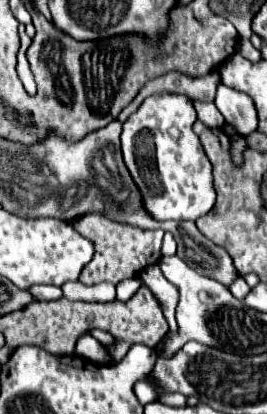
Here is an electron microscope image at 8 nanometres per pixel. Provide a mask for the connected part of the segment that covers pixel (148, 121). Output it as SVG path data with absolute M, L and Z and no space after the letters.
M153 94L149 96L135 114L123 124L121 134L121 150L127 170L131 172L133 182L137 184L143 200L143 208L155 220L197 220L199 216L207 214L215 204L215 188L213 188L213 174L211 162L203 152L199 136L193 132L193 122L197 120L193 100L185 94Z

